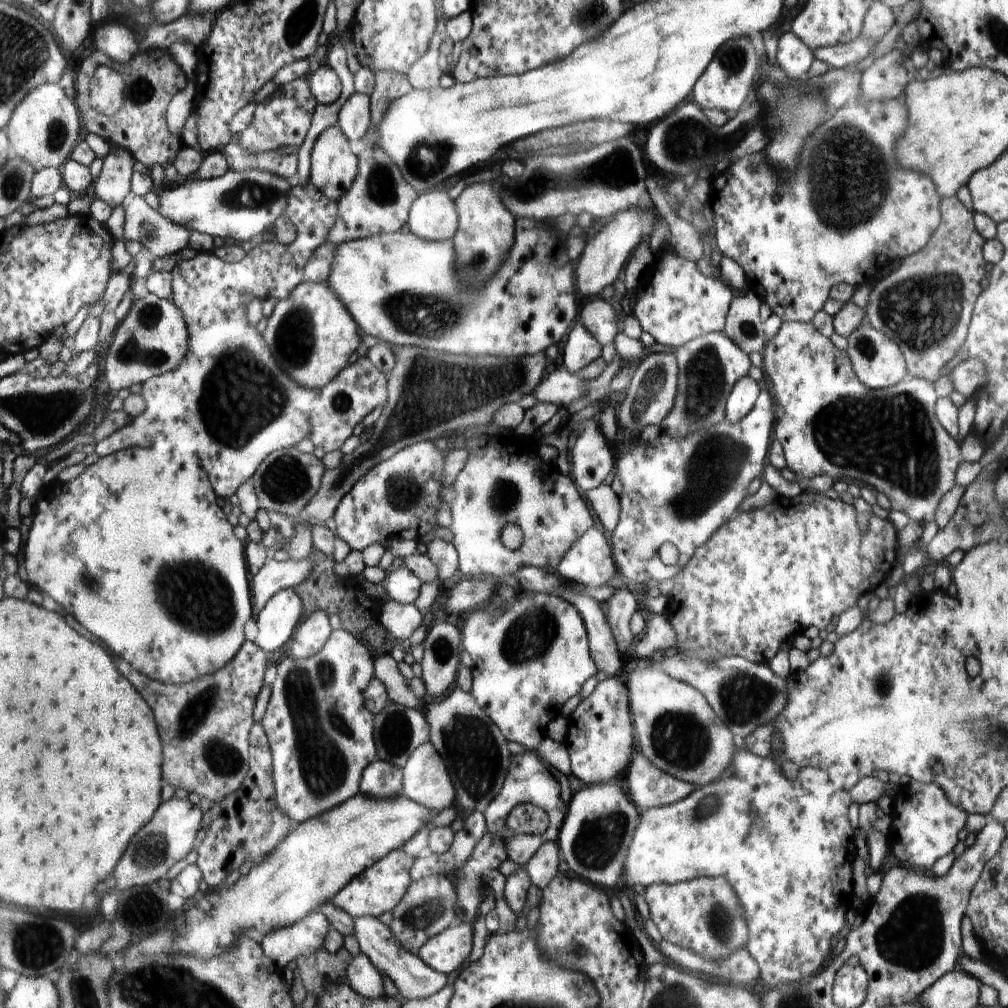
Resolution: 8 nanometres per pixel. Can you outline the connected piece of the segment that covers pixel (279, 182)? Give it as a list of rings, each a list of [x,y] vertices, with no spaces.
[[[229,170],[223,178],[195,180],[189,178],[177,188],[161,188],[157,210],[169,220],[191,232],[201,232],[213,238],[233,238],[237,244],[245,240],[259,242],[259,236],[273,228],[275,220],[287,212],[293,184],[287,178],[269,172],[235,172]]]

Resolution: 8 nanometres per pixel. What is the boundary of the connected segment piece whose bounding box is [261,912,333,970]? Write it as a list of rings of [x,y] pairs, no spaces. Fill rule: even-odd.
[[[315,912],[307,920],[271,932],[261,938],[261,948],[267,956],[279,964],[279,968],[289,968],[291,962],[297,962],[301,956],[313,956],[321,952],[327,944],[327,938],[333,930],[333,924],[323,912]]]

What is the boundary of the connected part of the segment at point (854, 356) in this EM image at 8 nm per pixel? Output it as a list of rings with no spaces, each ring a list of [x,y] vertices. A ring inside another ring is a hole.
[[[863,320],[863,324],[859,324],[849,336],[847,336],[847,354],[851,358],[853,370],[857,374],[857,378],[869,388],[869,390],[885,390],[885,388],[893,388],[895,384],[899,384],[905,376],[907,376],[907,364],[905,364],[905,356],[901,352],[901,348],[887,338],[883,332],[875,330],[869,322]]]

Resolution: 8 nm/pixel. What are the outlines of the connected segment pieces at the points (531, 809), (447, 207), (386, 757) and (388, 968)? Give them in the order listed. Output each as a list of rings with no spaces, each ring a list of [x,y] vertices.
[[[519,804],[507,816],[507,830],[515,834],[529,834],[529,836],[543,836],[551,826],[551,816],[547,810],[533,806],[533,804]]]
[[[443,186],[421,194],[411,208],[409,230],[429,242],[453,240],[459,228],[459,204],[447,194]]]
[[[389,702],[387,708],[375,716],[375,738],[379,746],[379,760],[389,762],[393,766],[405,768],[409,758],[415,754],[417,748],[423,744],[431,742],[431,722],[423,712],[411,708],[411,706],[401,706],[397,702]]]
[[[355,918],[355,926],[355,938],[361,946],[361,952],[371,958],[371,962],[379,968],[381,974],[391,978],[391,982],[397,986],[399,994],[405,996],[405,1000],[429,1000],[431,996],[437,996],[439,992],[443,992],[443,988],[447,988],[447,974],[437,972],[421,956],[405,950],[391,926],[385,926],[377,918]]]

